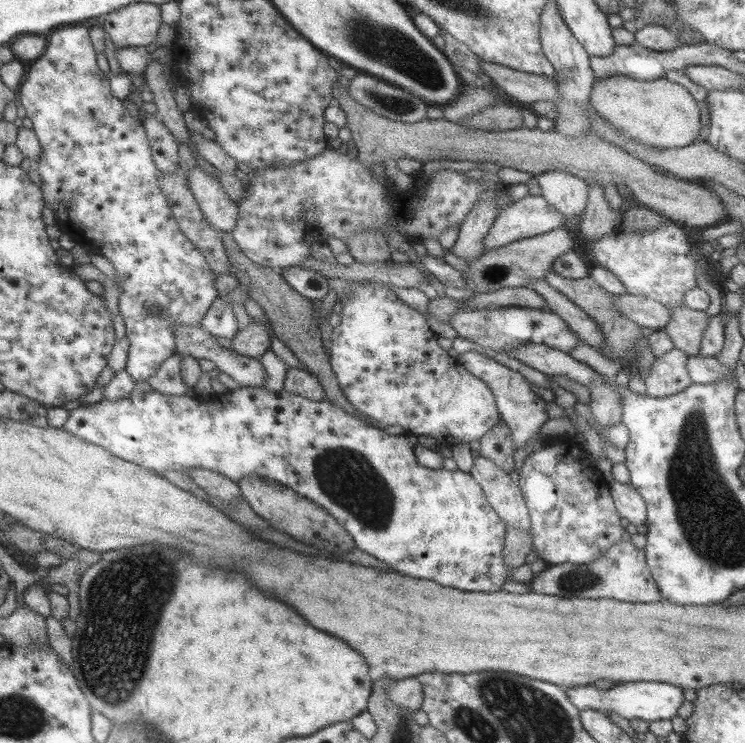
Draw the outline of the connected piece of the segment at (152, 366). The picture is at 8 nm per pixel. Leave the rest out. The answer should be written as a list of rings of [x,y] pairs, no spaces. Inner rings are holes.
[[[80,24],[64,25],[65,28],[55,30],[48,38],[47,47],[39,58],[35,58],[33,64],[29,64],[27,74],[23,74],[23,83],[19,84],[19,104],[25,109],[25,114],[31,120],[32,129],[20,127],[16,135],[15,147],[21,152],[24,158],[32,163],[37,163],[37,172],[43,181],[40,188],[43,196],[43,204],[55,213],[55,220],[61,232],[67,234],[77,245],[86,248],[91,252],[108,259],[115,268],[115,283],[121,288],[117,299],[117,309],[122,316],[125,327],[125,337],[129,339],[129,348],[126,353],[125,370],[133,382],[147,381],[155,374],[157,367],[172,354],[176,353],[176,341],[173,338],[173,327],[175,325],[197,325],[200,326],[201,319],[209,308],[209,304],[219,297],[214,283],[217,275],[226,274],[227,268],[232,268],[231,260],[223,249],[221,232],[212,227],[201,214],[197,201],[189,191],[187,178],[187,167],[179,160],[178,166],[171,173],[161,173],[153,165],[151,150],[146,138],[145,130],[141,123],[136,121],[122,105],[122,100],[115,98],[109,88],[109,75],[103,73],[95,64],[96,52],[90,42],[88,28]],[[151,306],[159,309],[159,314],[149,314]]]

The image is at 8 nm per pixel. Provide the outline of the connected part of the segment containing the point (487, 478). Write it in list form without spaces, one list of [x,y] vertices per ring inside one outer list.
[[[475,457],[468,472],[481,487],[493,512],[501,518],[505,526],[529,533],[530,516],[518,484],[511,481],[509,474],[494,462]]]

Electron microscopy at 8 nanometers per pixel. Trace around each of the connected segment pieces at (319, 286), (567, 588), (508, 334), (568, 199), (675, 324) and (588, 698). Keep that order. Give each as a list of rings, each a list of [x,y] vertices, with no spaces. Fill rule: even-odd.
[[[289,267],[280,270],[280,274],[295,292],[309,300],[321,300],[323,296],[329,294],[327,279],[316,272]]]
[[[631,541],[613,543],[603,555],[588,563],[546,565],[530,582],[533,592],[560,598],[609,599],[631,603],[661,601],[659,589],[645,563],[645,551],[637,549]]]
[[[502,306],[494,309],[473,309],[473,307],[461,307],[459,311],[449,315],[447,322],[455,329],[458,336],[479,344],[481,348],[489,348],[501,354],[507,354],[507,350],[515,350],[519,344],[525,344],[525,342],[545,344],[545,346],[567,353],[575,348],[578,340],[576,334],[569,330],[569,326],[557,314],[549,310],[537,310],[537,308]]]
[[[547,170],[535,175],[541,197],[557,212],[561,212],[565,227],[577,236],[581,214],[587,204],[586,182],[563,170]]]
[[[683,304],[667,306],[671,320],[663,330],[669,336],[677,350],[685,352],[689,357],[697,357],[703,329],[707,327],[709,315],[705,311],[691,310]]]
[[[629,682],[612,685],[605,690],[593,685],[573,686],[565,688],[565,695],[577,710],[596,710],[602,713],[613,712],[629,719],[645,720],[670,720],[677,714],[677,708],[683,702],[683,692],[678,686],[665,682]]]

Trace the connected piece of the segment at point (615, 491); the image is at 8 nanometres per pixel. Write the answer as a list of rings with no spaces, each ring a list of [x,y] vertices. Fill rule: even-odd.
[[[615,480],[609,482],[608,490],[619,516],[641,530],[646,519],[646,504],[641,495],[631,484]]]

